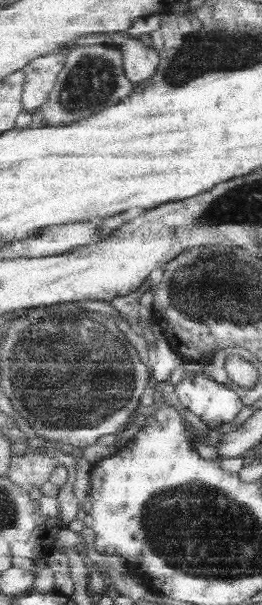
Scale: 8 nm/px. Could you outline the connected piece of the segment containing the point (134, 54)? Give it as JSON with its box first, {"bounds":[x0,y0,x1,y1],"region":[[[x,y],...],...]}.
{"bounds":[112,32,160,86],"region":[[[125,32],[112,33],[112,39],[113,44],[122,50],[123,68],[134,86],[154,77],[160,65],[160,54],[154,48],[149,48],[139,37],[129,37]]]}

